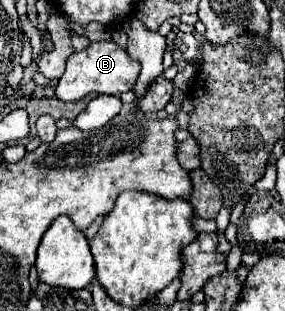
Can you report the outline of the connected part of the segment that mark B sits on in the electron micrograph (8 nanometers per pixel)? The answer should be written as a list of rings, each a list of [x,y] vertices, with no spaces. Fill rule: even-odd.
[[[90,41],[84,51],[72,53],[66,71],[56,85],[56,97],[60,101],[80,101],[88,93],[104,93],[104,95],[122,95],[124,91],[132,91],[140,73],[140,61],[132,59],[124,47],[114,41]]]

